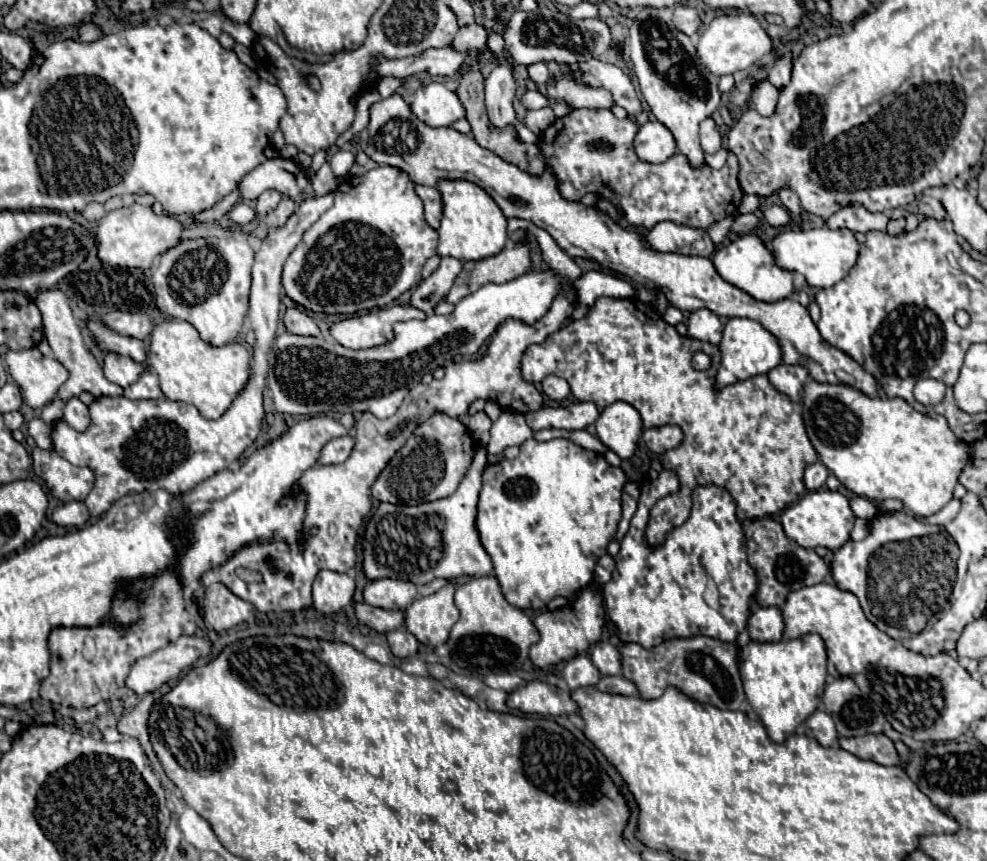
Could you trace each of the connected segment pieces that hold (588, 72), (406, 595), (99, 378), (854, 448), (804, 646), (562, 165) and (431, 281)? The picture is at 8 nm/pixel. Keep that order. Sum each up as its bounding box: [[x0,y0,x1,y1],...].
[[577,59,641,115],[363,579,417,611],[33,289,123,427],[801,379,969,517],[739,635,827,743],[541,109,743,231],[411,257,461,315]]

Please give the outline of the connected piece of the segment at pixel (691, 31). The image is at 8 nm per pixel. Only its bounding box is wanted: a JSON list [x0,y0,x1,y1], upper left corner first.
[673,5,701,37]

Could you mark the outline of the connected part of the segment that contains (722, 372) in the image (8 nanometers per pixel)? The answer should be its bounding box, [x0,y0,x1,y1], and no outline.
[715,319,781,391]

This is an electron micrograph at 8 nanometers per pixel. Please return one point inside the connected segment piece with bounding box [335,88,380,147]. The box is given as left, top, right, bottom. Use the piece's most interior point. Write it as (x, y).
(371, 96)

